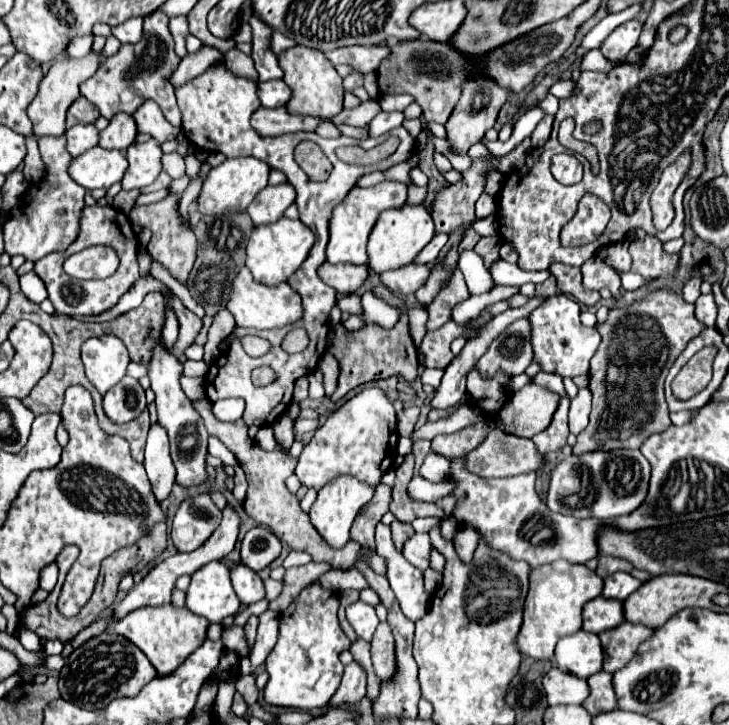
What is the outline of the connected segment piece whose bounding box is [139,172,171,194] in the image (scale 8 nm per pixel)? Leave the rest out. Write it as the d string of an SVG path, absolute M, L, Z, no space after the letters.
M161 172L161 174L157 176L157 180L155 180L153 184L149 184L149 188L141 188L139 192L141 192L141 194L149 194L149 192L155 192L155 190L167 188L167 186L169 186L169 182L171 182L171 178L169 178L165 172Z

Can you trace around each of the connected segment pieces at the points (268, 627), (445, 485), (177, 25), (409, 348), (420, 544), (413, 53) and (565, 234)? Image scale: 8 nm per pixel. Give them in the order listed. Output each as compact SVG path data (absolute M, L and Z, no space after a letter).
M267 612L269 618L259 618L259 626L257 626L257 638L253 644L253 650L249 659L251 661L251 668L255 672L255 668L259 664L265 662L267 654L273 650L275 642L277 642L277 628L279 628L279 618L275 612Z
M416 475L408 484L407 492L412 500L436 502L451 494L455 486L453 478L440 483L432 483Z
M185 16L171 18L169 30L171 30L173 38L175 38L175 52L177 52L179 58L183 58L185 52L187 52L187 48L185 48L185 36L189 34L189 32L187 32L187 20L185 20Z
M401 314L401 320L393 326L393 328L381 328L377 324L367 324L357 332L347 332L341 324L335 326L329 334L329 346L327 348L339 362L341 362L341 374L339 374L339 386L333 392L331 400L337 402L339 398L343 398L349 390L373 382L373 380L381 380L381 378L391 378L401 374L401 378L405 382L413 382L417 378L417 368L419 368L419 360L417 360L417 350L415 344L411 342L409 336L409 328L407 328L407 314Z
M413 534L405 540L401 554L417 568L427 570L429 568L429 552L431 552L431 540L429 534Z
M405 40L393 46L389 60L381 64L377 70L379 92L383 94L411 94L419 106L429 110L429 122L445 124L461 96L461 82L467 78L469 60L461 56L455 48L447 42L433 42L433 40Z
M583 196L577 214L563 226L561 244L563 246L581 246L597 240L611 218L609 206L597 196Z

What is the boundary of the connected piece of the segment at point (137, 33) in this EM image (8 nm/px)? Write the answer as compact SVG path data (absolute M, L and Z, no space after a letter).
M129 18L123 24L117 24L113 28L113 34L123 42L123 44L135 44L141 40L143 34L143 18Z

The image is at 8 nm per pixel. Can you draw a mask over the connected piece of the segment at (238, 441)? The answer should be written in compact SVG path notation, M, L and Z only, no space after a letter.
M207 398L199 400L199 402L193 402L193 406L199 410L199 414L203 416L203 422L205 422L205 428L209 434L217 436L239 460L241 468L245 470L247 474L247 482L249 482L249 490L247 490L247 496L245 496L245 502L243 502L243 510L249 518L269 526L273 530L273 534L287 542L293 550L305 550L313 556L315 562L329 562L333 564L333 568L339 568L339 570L347 570L351 568L351 564L357 560L359 556L359 550L361 546L355 542L355 540L349 540L343 548L335 550L331 548L321 536L319 532L313 528L313 524L309 522L309 516L307 512L301 510L299 506L299 498L295 494L291 494L285 486L285 480L293 474L295 466L297 466L297 458L293 458L289 454L289 448L295 440L293 436L293 424L295 420L289 418L289 414L281 414L275 422L273 422L273 436L275 440L279 442L281 450L273 450L273 452L267 452L263 450L257 442L249 440L249 434L247 434L247 424L243 420L237 420L237 422L219 422L217 418L213 418L211 414L211 402Z

